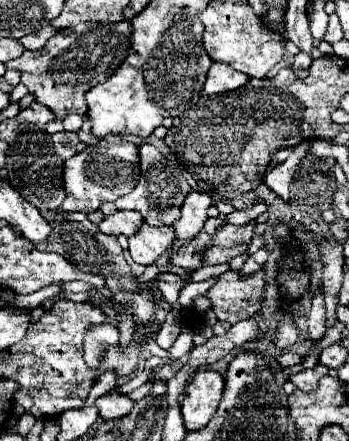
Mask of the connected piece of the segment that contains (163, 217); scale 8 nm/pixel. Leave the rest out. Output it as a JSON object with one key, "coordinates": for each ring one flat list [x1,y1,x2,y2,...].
{"coordinates":[[141,144,139,154,141,154,139,184,127,196,117,198,115,206,119,210,137,210,139,214,143,214,143,220,151,226,173,226,179,218,179,208,187,192,191,190,189,174,185,174,185,168,181,162,177,162,175,158,171,160,171,156,161,154,153,144]]}

